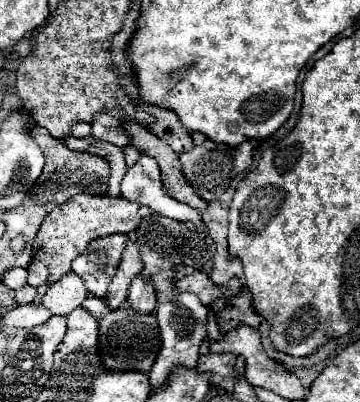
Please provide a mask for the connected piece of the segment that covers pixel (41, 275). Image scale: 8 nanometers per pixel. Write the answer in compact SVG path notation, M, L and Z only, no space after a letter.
M32 261L28 265L28 283L38 287L40 283L44 283L48 279L48 269L46 265L40 265L40 261Z

